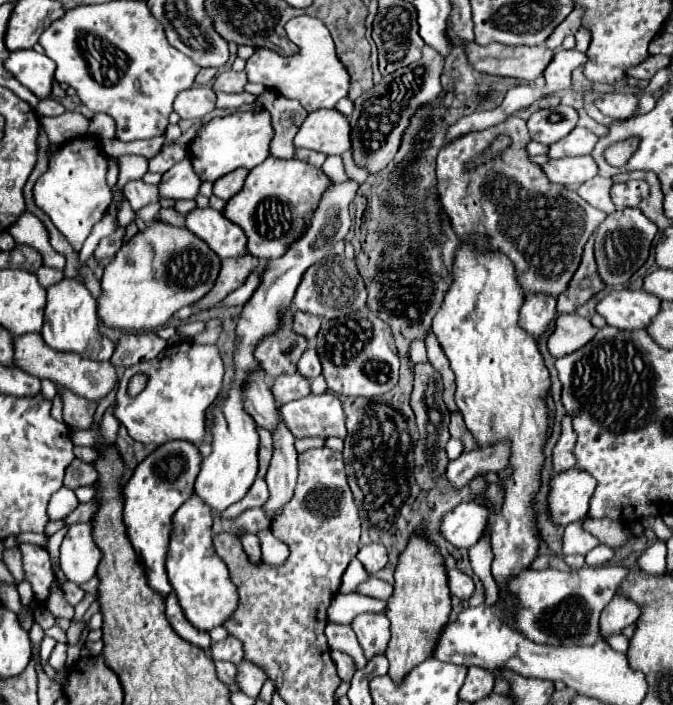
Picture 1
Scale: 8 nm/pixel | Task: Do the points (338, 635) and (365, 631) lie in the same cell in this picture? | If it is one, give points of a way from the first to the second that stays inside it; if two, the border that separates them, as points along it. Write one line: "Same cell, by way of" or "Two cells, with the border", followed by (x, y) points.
Two cells, with the border (350, 625), (352, 630), (354, 630), (354, 634), (356, 634), (363, 653), (369, 659)

